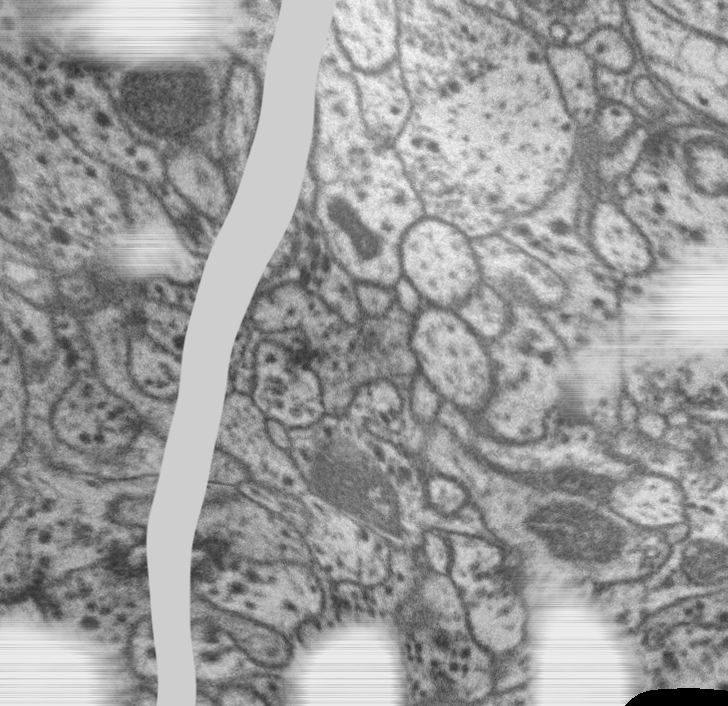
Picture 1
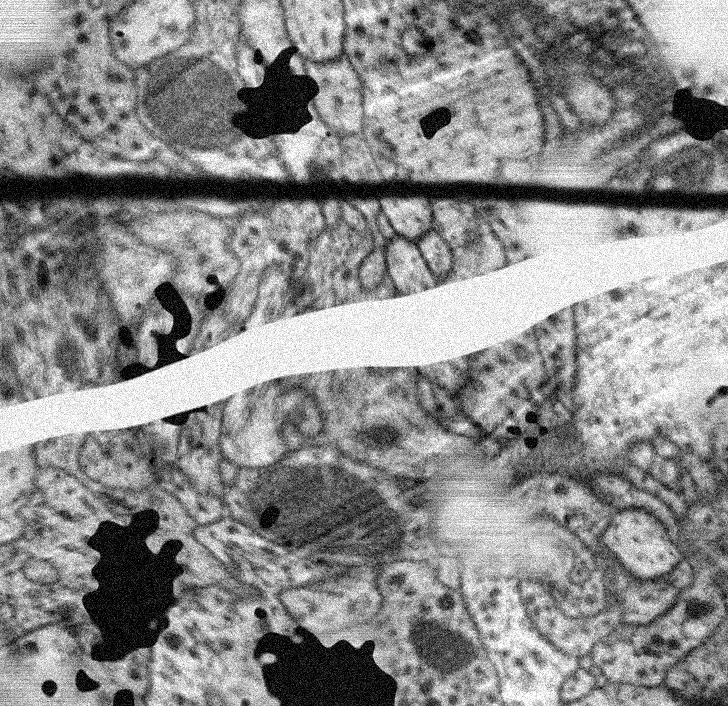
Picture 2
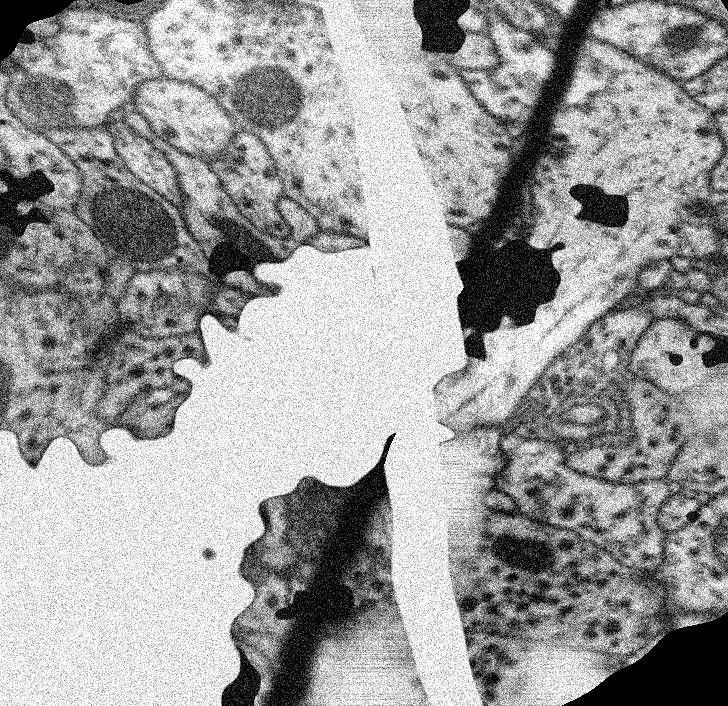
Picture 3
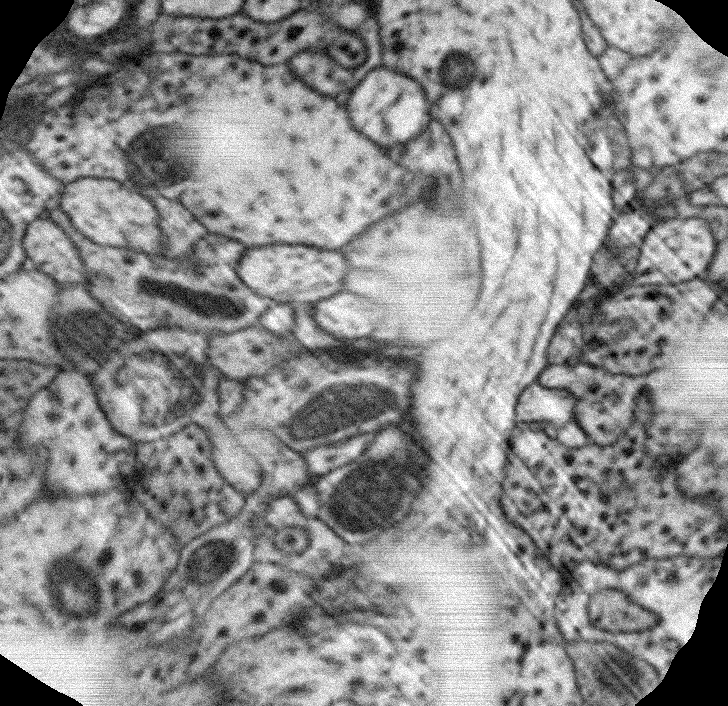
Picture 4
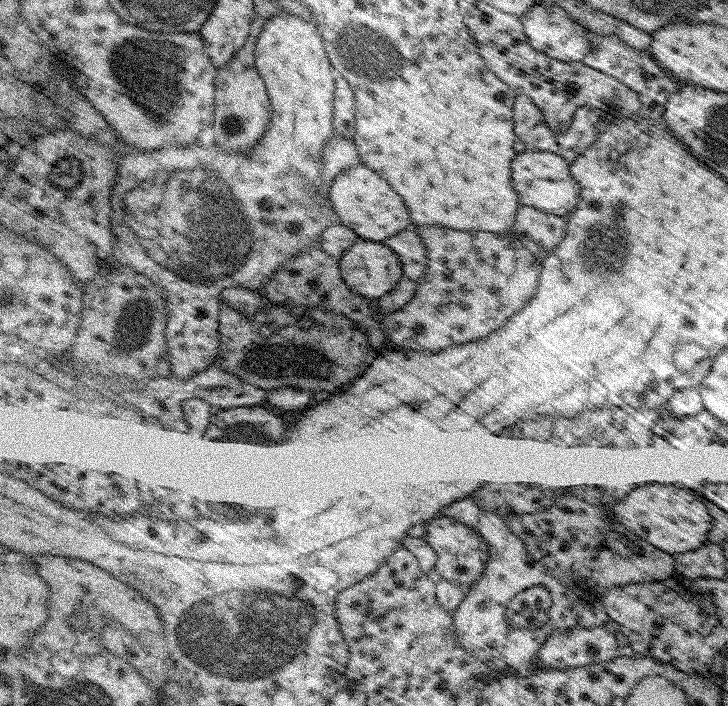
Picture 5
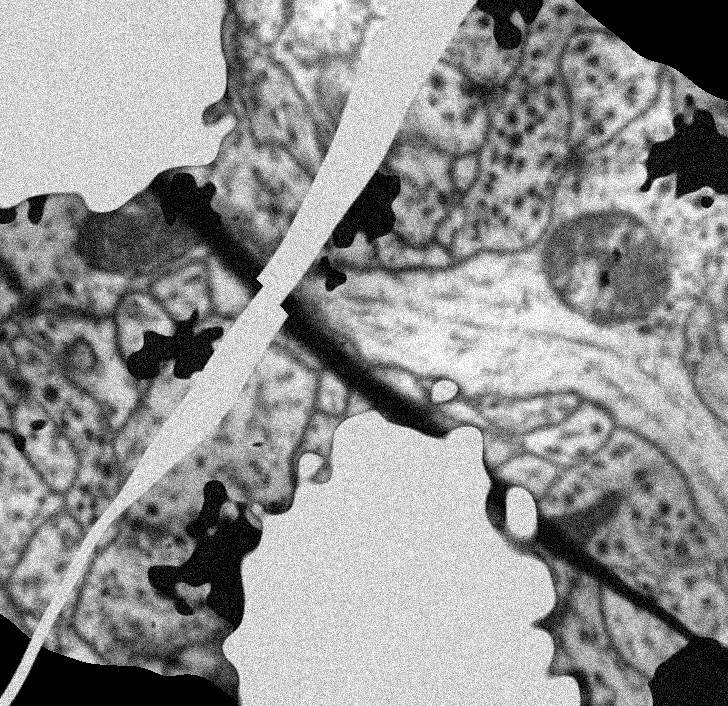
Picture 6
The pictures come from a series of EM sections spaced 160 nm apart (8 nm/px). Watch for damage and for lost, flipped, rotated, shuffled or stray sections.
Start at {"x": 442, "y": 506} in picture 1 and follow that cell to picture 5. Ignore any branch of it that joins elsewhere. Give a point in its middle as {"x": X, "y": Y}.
{"x": 463, "y": 556}

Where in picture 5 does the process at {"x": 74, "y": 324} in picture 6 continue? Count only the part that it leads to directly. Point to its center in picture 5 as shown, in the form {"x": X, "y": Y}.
{"x": 589, "y": 125}

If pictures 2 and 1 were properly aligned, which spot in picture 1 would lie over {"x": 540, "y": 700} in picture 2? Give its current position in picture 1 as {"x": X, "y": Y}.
{"x": 522, "y": 680}

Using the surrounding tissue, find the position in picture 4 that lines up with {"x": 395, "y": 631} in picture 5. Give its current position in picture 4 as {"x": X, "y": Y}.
{"x": 563, "y": 501}

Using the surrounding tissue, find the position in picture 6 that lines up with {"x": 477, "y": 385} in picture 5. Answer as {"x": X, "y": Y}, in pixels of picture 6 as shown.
{"x": 319, "y": 291}

